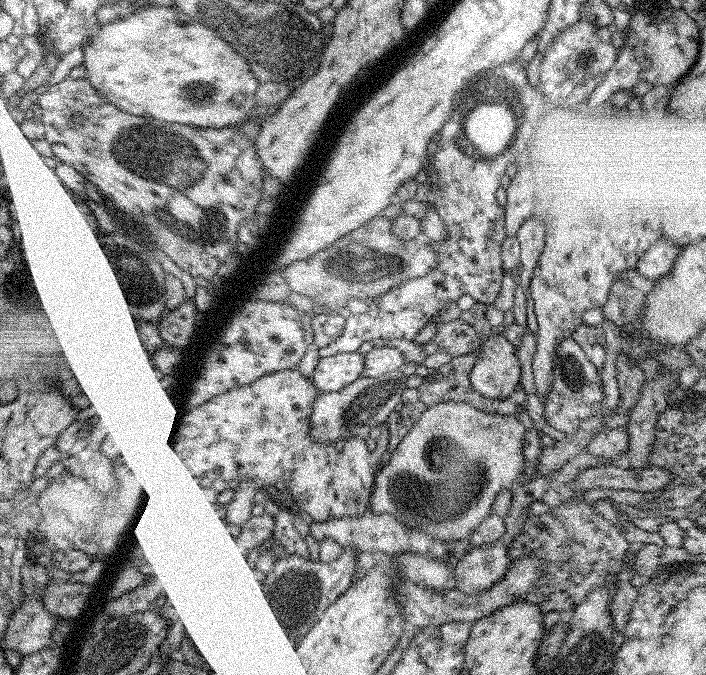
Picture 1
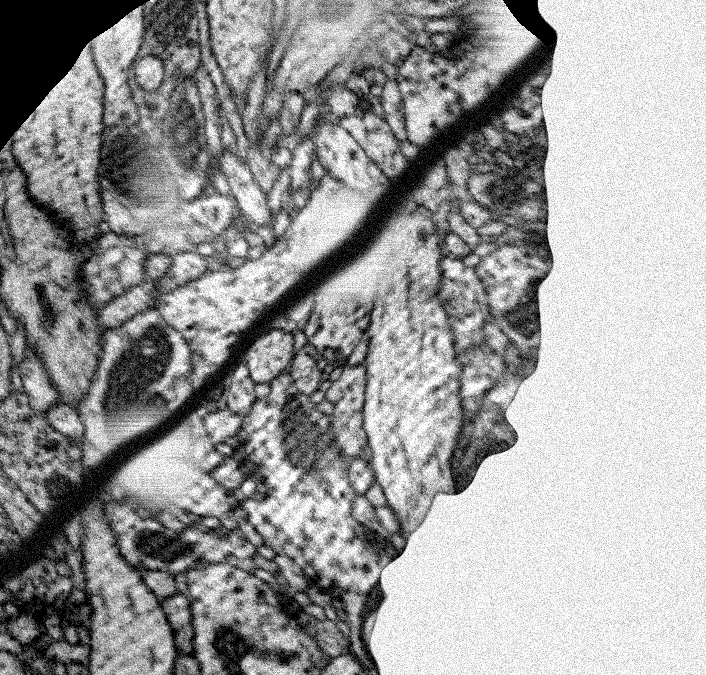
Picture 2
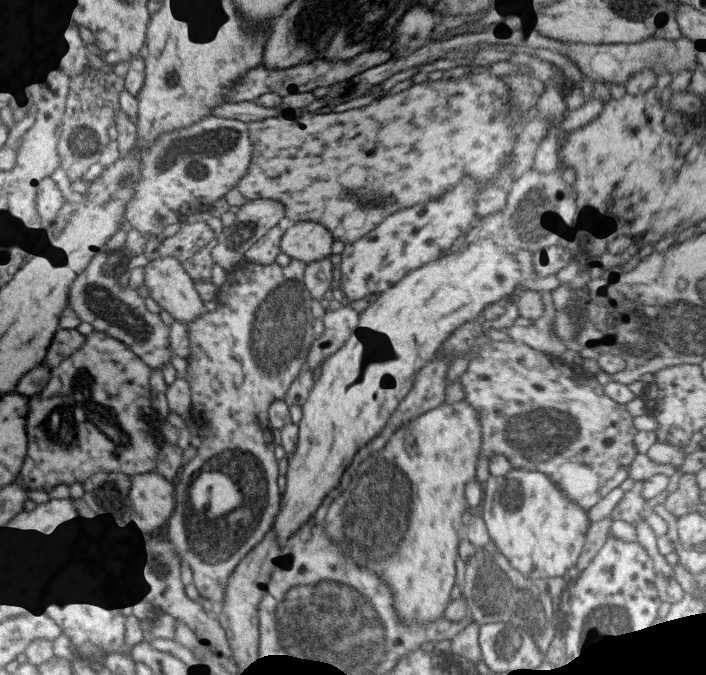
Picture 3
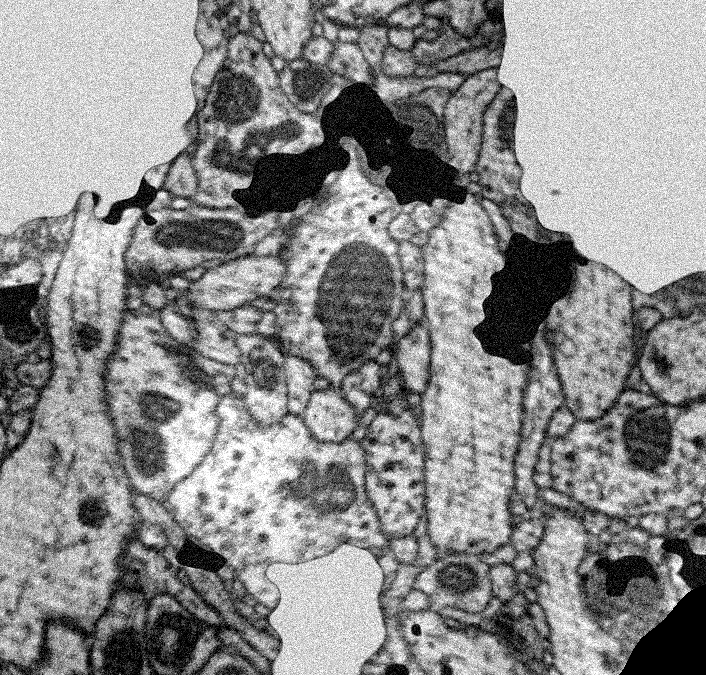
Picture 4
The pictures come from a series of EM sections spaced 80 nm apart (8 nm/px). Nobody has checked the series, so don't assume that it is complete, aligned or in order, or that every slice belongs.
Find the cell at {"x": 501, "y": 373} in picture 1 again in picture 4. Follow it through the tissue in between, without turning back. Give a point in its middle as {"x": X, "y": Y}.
{"x": 234, "y": 283}

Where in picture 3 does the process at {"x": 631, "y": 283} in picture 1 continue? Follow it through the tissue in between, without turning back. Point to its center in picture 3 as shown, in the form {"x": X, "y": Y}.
{"x": 67, "y": 342}

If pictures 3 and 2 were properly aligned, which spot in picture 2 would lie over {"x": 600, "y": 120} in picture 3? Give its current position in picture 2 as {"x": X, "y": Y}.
{"x": 404, "y": 105}

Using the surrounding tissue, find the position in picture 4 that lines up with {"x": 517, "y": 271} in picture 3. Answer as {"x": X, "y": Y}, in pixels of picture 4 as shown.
{"x": 491, "y": 543}

